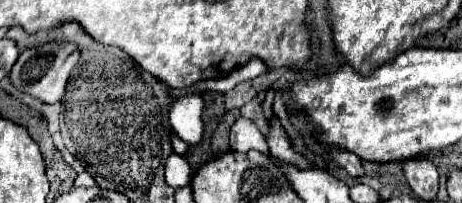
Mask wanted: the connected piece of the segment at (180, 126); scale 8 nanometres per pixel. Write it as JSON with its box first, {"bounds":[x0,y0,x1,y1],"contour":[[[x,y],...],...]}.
{"bounds":[169,95,204,146],"contour":[[[200,95],[172,98],[169,108],[169,123],[175,134],[191,146],[203,140],[203,121],[201,119],[204,102]]]}

